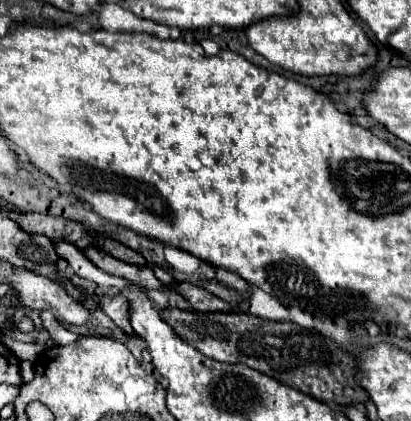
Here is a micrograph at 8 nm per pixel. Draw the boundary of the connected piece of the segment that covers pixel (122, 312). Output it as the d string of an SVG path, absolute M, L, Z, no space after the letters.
M120 297L116 299L108 299L108 307L104 307L104 311L108 313L108 317L128 335L132 335L132 327L130 327L130 321L128 321L128 301L124 299L124 305L118 305Z

